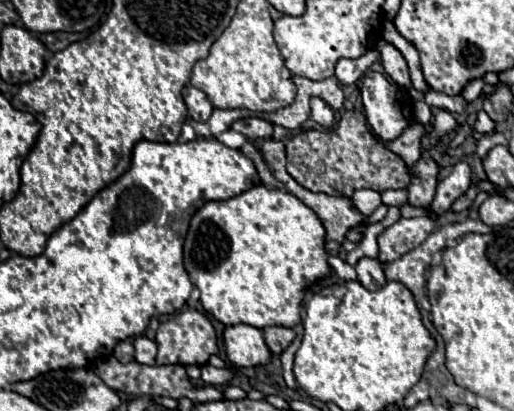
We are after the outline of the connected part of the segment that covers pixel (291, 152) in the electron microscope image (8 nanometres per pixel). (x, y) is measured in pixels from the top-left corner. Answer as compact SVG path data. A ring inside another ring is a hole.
M345 111L339 127L331 131L303 131L293 135L287 143L287 171L305 189L351 199L357 189L373 189L383 193L387 189L405 189L409 185L407 165L399 155L383 147L367 129L361 111Z

